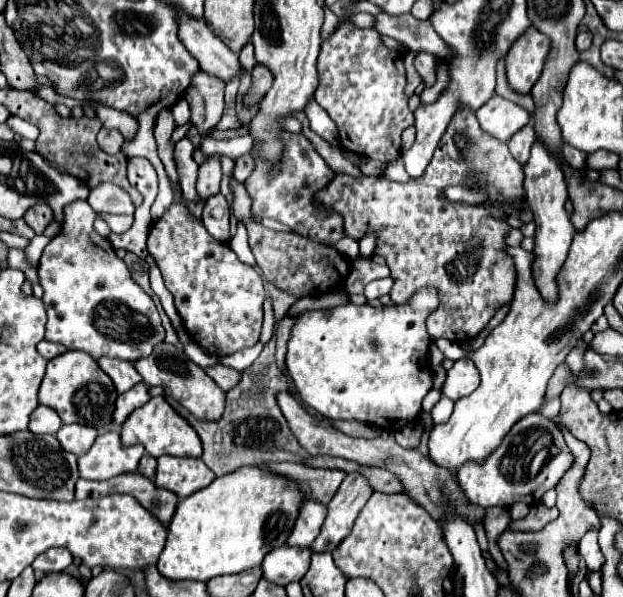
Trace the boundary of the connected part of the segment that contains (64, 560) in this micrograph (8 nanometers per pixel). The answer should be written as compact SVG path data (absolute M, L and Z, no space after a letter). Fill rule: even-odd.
M50 548L48 552L42 552L34 560L32 568L50 574L50 572L62 572L62 570L66 570L72 562L74 562L74 558L72 558L72 554L66 548Z

